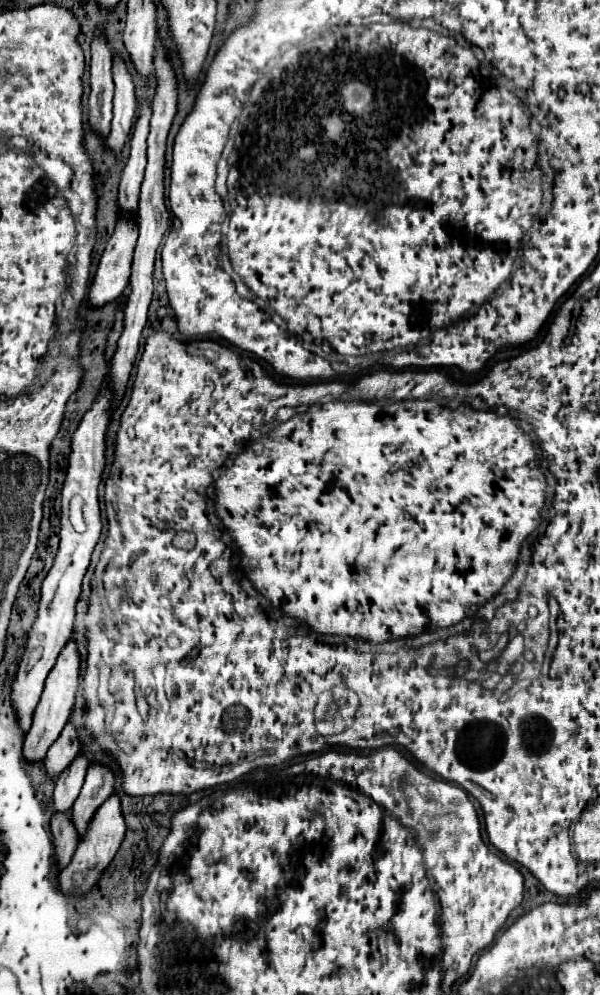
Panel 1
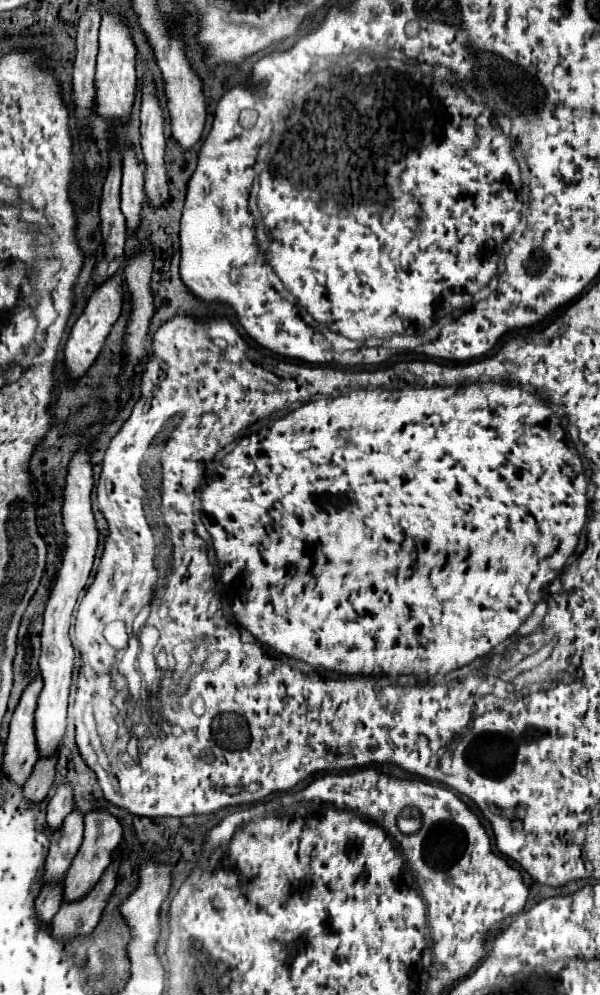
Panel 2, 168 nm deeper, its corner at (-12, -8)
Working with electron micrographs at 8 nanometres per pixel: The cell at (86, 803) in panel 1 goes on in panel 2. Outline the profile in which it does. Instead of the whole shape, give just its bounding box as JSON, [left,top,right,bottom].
[64,811,122,901]

